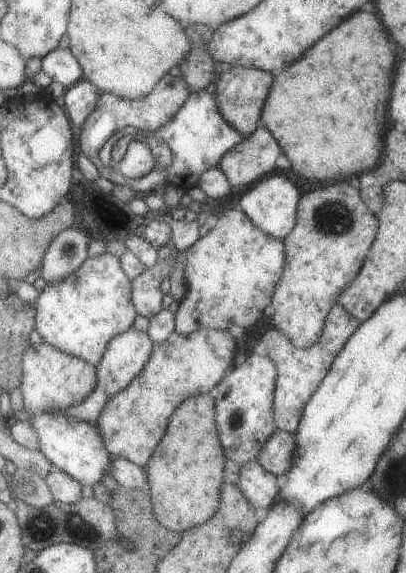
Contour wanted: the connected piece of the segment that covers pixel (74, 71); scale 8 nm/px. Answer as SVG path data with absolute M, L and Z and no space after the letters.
M70 47L55 48L51 53L41 58L42 70L52 79L64 87L74 85L84 79L84 71Z

